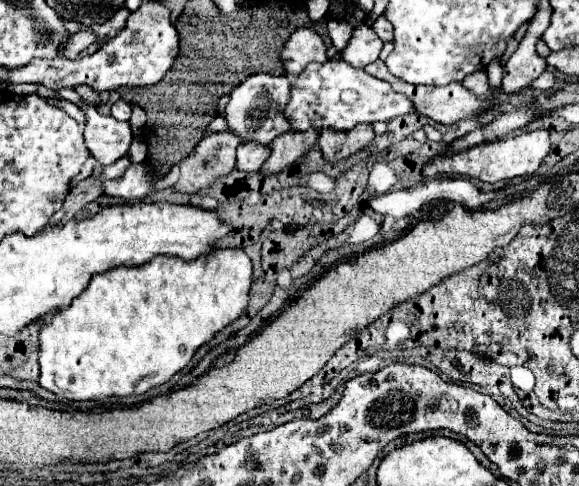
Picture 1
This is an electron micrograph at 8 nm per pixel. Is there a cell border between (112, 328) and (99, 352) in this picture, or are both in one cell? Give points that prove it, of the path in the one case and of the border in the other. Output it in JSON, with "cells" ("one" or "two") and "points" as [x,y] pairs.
{"cells":"one","points":[[108,341]]}

